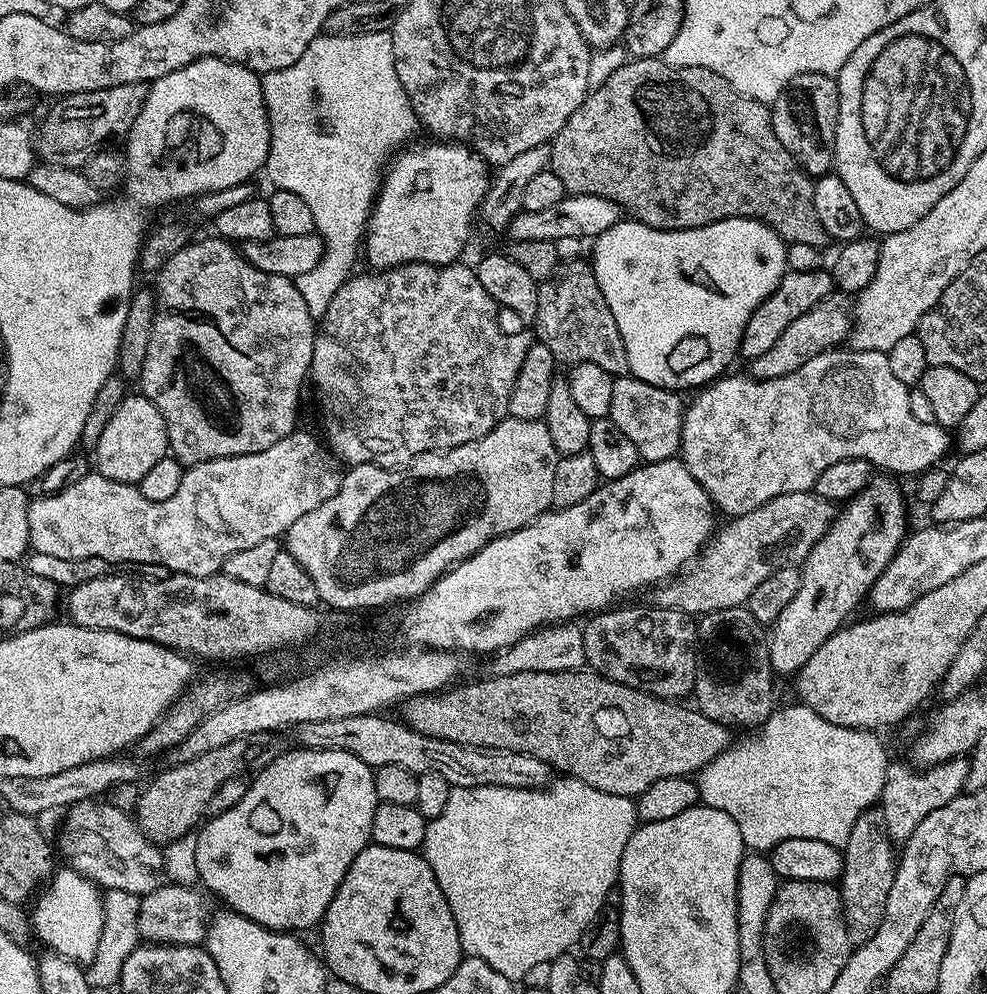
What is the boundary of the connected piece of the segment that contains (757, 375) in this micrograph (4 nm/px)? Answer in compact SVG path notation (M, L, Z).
M834 290L814 310L806 310L799 318L794 318L786 330L778 337L778 342L766 350L766 354L758 354L758 358L751 361L750 375L753 380L769 380L782 378L782 374L794 374L798 366L806 366L810 358L818 358L824 352L839 349L847 341L848 333L852 331L852 310L854 300L847 292Z

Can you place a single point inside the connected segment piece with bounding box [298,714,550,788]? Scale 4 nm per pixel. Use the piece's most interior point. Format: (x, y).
(379, 742)

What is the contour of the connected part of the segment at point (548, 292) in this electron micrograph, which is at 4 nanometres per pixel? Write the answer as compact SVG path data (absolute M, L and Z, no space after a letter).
M587 259L563 261L557 264L550 278L542 281L538 287L534 327L539 343L550 349L557 365L594 362L594 366L602 366L613 378L629 375L626 346L622 334L618 334L618 322L614 322L614 314L610 314L606 298L602 298L598 278Z

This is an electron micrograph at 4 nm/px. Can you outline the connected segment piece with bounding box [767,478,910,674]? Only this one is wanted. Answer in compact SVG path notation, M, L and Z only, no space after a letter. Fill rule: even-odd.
M873 479L853 500L847 501L844 512L842 508L842 514L837 515L826 535L804 559L798 594L770 625L767 642L773 673L798 672L826 638L845 627L847 616L865 603L874 582L904 543L910 528L904 517L904 496L895 479L884 479L888 480Z

